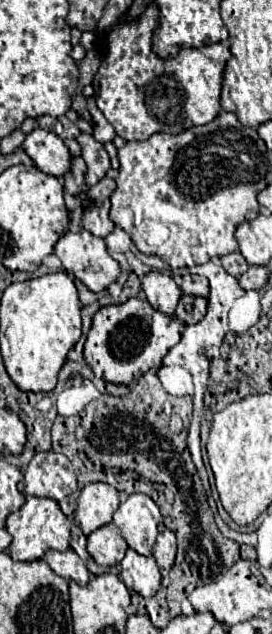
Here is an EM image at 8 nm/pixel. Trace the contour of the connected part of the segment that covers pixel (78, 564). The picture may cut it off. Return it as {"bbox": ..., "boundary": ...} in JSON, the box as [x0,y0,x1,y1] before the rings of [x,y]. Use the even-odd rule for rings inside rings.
{"bbox":[45,548,89,584],"boundary":[[[71,548],[65,552],[49,550],[45,554],[45,562],[55,574],[59,574],[65,580],[75,580],[77,584],[87,584],[89,580],[89,570],[85,568],[85,562]]]}

